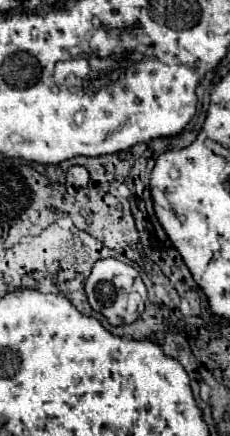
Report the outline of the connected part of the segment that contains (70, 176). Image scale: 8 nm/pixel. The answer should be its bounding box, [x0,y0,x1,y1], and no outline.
[66,165,90,187]

